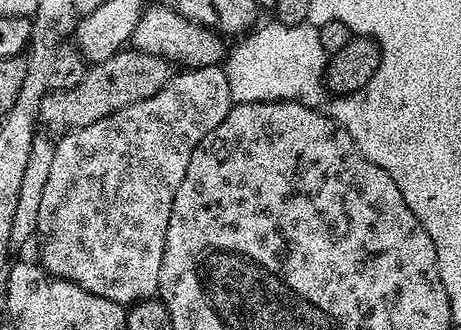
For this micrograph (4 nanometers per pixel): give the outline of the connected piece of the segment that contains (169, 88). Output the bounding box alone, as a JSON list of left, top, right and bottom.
[36,64,234,306]

